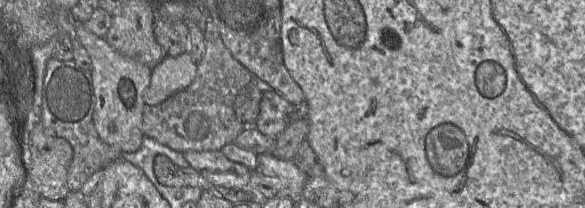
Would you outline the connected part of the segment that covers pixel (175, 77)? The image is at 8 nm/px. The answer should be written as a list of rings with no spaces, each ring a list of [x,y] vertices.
[[[189,52],[177,57],[166,56],[158,65],[152,69],[151,81],[144,95],[146,105],[157,105],[165,101],[177,92],[186,89],[195,79],[198,63]]]

